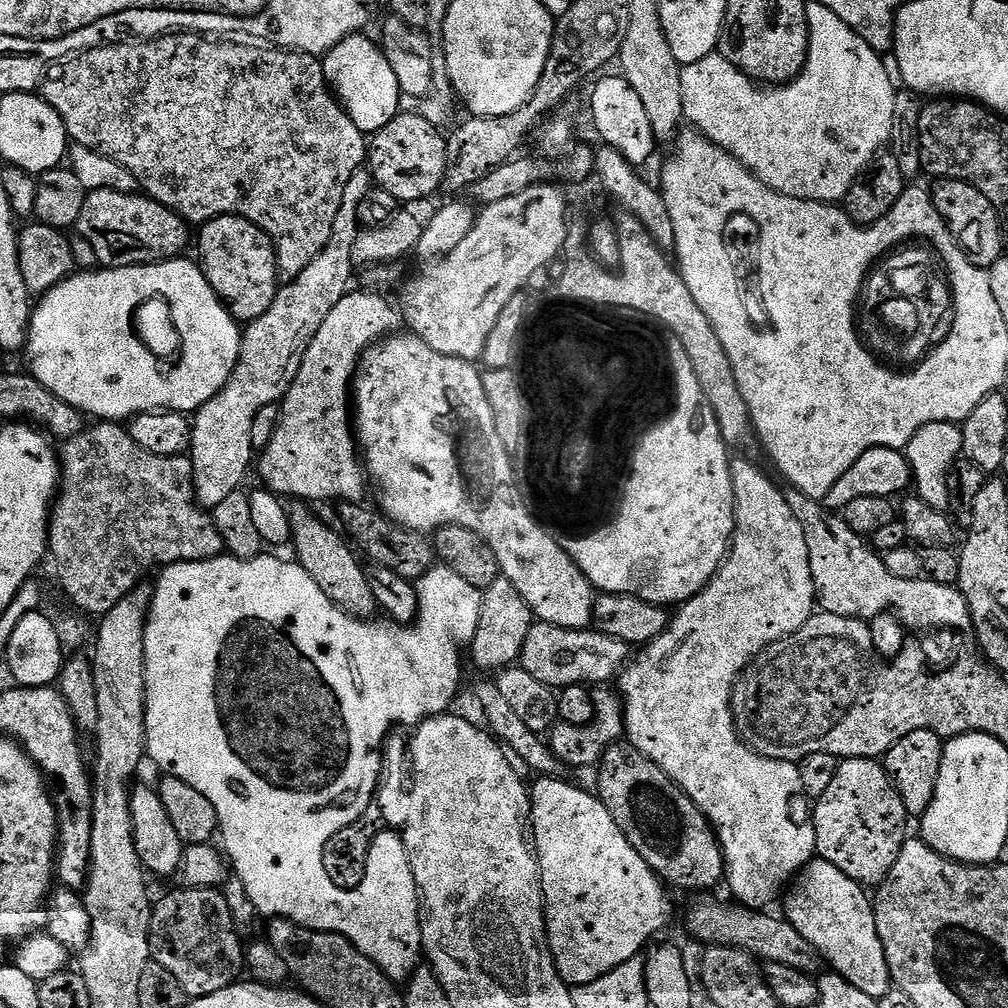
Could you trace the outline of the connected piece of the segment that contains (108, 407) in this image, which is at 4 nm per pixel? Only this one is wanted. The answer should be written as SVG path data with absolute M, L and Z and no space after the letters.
M177 258L175 260L161 260L159 264L135 264L125 268L101 267L95 271L77 271L75 274L63 280L58 286L50 289L46 295L39 297L38 303L33 307L32 318L28 322L28 364L30 374L46 390L50 390L62 402L74 406L80 412L95 418L100 422L128 422L132 417L140 416L143 412L159 412L167 410L170 412L183 412L194 414L214 394L226 386L230 374L240 357L240 337L242 335L241 325L228 313L228 307L218 298L216 291L206 282L199 263L188 258Z

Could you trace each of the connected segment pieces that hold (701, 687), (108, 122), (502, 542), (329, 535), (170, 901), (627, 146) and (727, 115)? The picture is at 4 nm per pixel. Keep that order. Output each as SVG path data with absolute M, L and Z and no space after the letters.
M732 460L732 485L734 486L734 506L736 507L736 528L732 532L732 539L728 549L728 555L725 556L723 564L717 570L712 581L710 581L694 599L686 601L685 604L679 605L680 612L671 617L668 629L658 638L654 638L648 644L639 649L640 652L631 657L628 663L618 677L619 695L622 697L624 705L624 730L626 733L627 743L632 744L654 766L658 766L664 771L672 781L678 785L682 791L693 800L702 810L704 819L708 821L713 832L716 833L716 839L720 841L720 850L724 858L726 869L726 888L733 892L735 899L743 907L753 910L764 910L776 899L781 899L782 893L792 884L797 873L803 871L807 864L816 856L816 835L812 829L811 823L804 822L799 824L792 817L792 799L801 795L800 790L800 769L791 760L771 760L765 756L759 756L757 752L752 751L736 732L736 723L732 717L732 691L736 685L736 679L740 677L741 672L760 655L766 651L772 644L777 644L779 640L785 640L787 636L793 636L814 614L817 607L816 591L814 590L814 578L810 574L810 550L806 550L806 534L802 534L802 526L798 518L794 518L794 510L790 510L788 497L785 489L780 489L758 465L752 460Z
M177 31L175 34L165 34L148 42L152 44L108 42L103 46L93 46L79 54L73 55L71 58L65 58L51 65L47 69L42 81L42 95L47 104L54 106L54 110L58 110L58 118L62 118L62 122L68 131L68 139L72 144L86 146L90 150L94 150L98 154L102 154L106 158L118 162L118 166L126 166L126 170L130 170L130 174L134 174L134 178L138 178L141 189L147 195L151 196L153 200L157 200L162 206L169 208L172 212L176 212L179 216L184 217L189 225L199 226L219 216L241 216L250 222L254 222L272 239L272 245L276 247L276 265L280 268L281 277L291 278L302 274L302 270L306 270L306 266L310 266L310 262L314 262L314 258L318 258L318 254L322 254L326 242L330 242L330 234L334 230L334 218L338 218L338 210L342 206L342 194L346 194L346 182L350 182L350 178L354 178L354 174L365 167L368 159L369 141L366 139L365 133L360 132L358 126L354 126L354 122L350 119L347 112L344 111L343 104L336 99L332 89L328 87L324 78L323 63L317 57L311 56L309 52L281 50L275 46L252 46L256 48L247 48L244 44L219 44L216 40L219 39L205 38L203 35L194 32Z
M393 334L375 344L360 357L354 377L354 435L364 467L374 488L380 491L385 516L403 528L421 534L435 534L442 528L462 526L474 530L494 550L500 575L514 582L514 590L530 606L537 621L563 628L587 629L592 624L597 589L586 578L567 547L550 539L538 526L516 485L513 457L498 438L494 410L486 402L482 372L473 361L450 358L430 350L414 334Z
M300 502L295 506L297 508L292 508L290 512L292 521L290 544L291 547L296 547L295 563L302 565L306 574L310 574L314 582L318 582L318 590L322 590L322 594L326 594L330 602L334 602L348 615L357 618L371 617L371 612L375 613L378 607L370 590L368 572L360 565L361 557L354 551L353 545L335 527L332 529L326 521L319 520L308 509L311 507L307 503Z
M177 889L160 900L158 898L153 907L150 936L152 960L174 975L185 997L209 997L241 979L246 968L244 942L233 924L233 916L221 891Z
M601 75L592 88L592 124L607 147L618 150L626 162L643 166L658 147L654 128L650 126L650 118L642 106L642 98L634 94L634 86L630 86L630 82L623 75L608 75Z
M819 2L808 4L808 57L804 63L804 69L796 76L796 79L783 86L761 86L757 81L749 78L746 73L738 70L726 57L713 54L702 58L693 64L685 64L680 70L680 81L682 82L682 106L684 107L684 120L687 121L695 131L708 140L713 140L720 148L725 148L730 155L738 158L751 170L752 175L758 177L768 188L780 192L783 196L798 198L799 200L817 200L823 204L836 204L843 201L844 196L854 186L858 174L876 157L891 141L892 127L894 126L894 98L897 90L890 86L889 77L881 60L881 53L875 52L834 10L826 10Z

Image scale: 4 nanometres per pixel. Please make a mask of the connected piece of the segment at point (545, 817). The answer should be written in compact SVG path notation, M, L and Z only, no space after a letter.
M540 778L536 782L530 788L530 836L534 841L536 859L540 862L548 945L565 984L589 984L645 951L644 943L667 926L672 916L672 900L660 877L641 858L638 850L630 846L618 822L610 818L610 810L606 810L599 795L592 793L591 796L586 789L568 784L567 779Z

